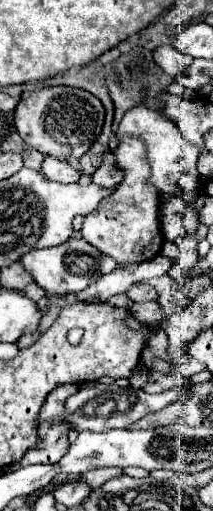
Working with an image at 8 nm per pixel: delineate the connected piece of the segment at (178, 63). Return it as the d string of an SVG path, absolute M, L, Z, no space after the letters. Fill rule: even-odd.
M173 44L159 46L153 52L153 60L157 62L157 66L161 66L161 70L165 70L173 78L177 74L181 74L181 70L185 70L193 62L193 58L189 58L189 54L181 54Z

